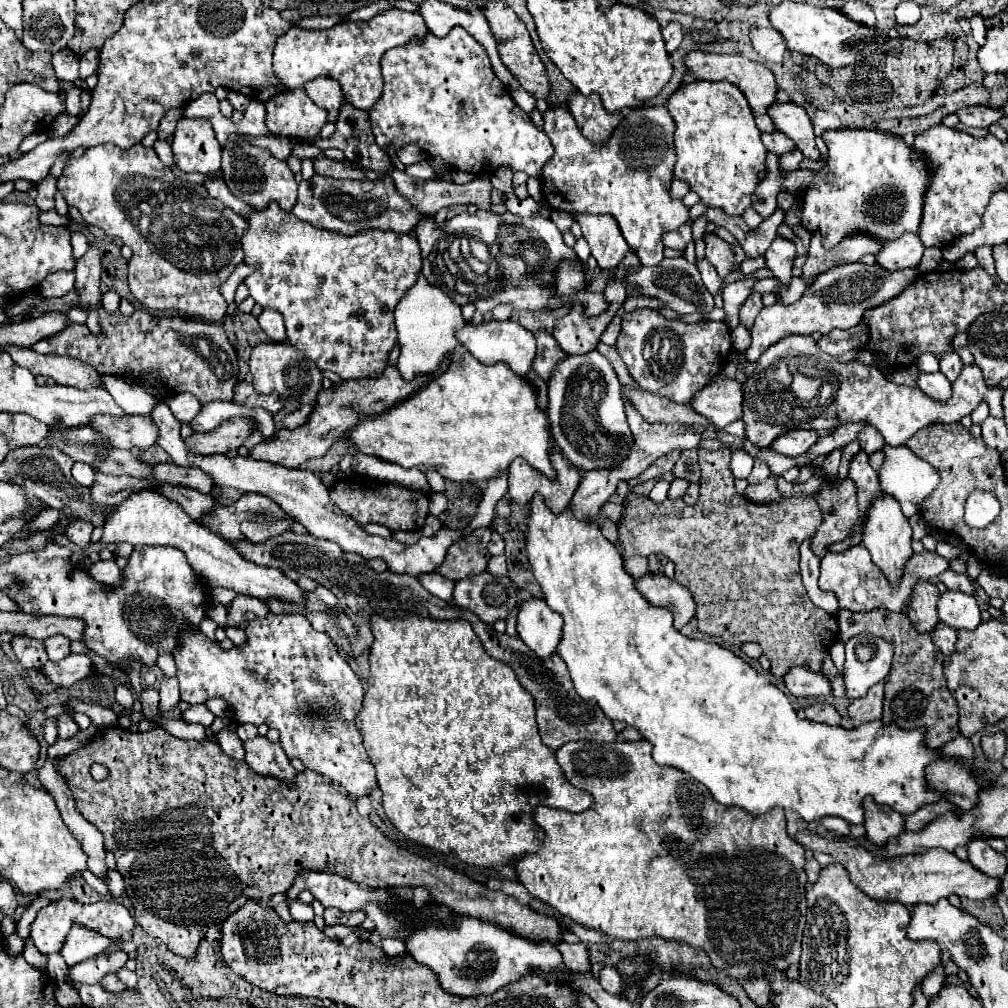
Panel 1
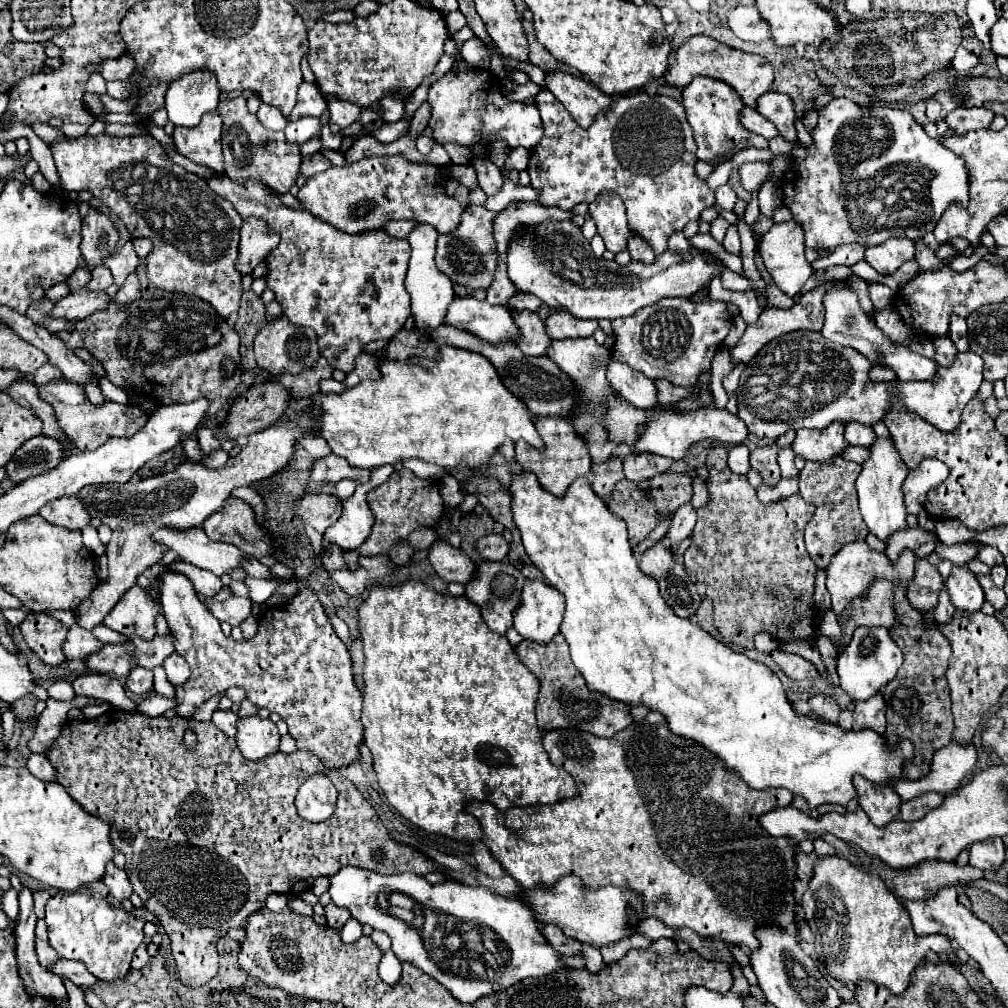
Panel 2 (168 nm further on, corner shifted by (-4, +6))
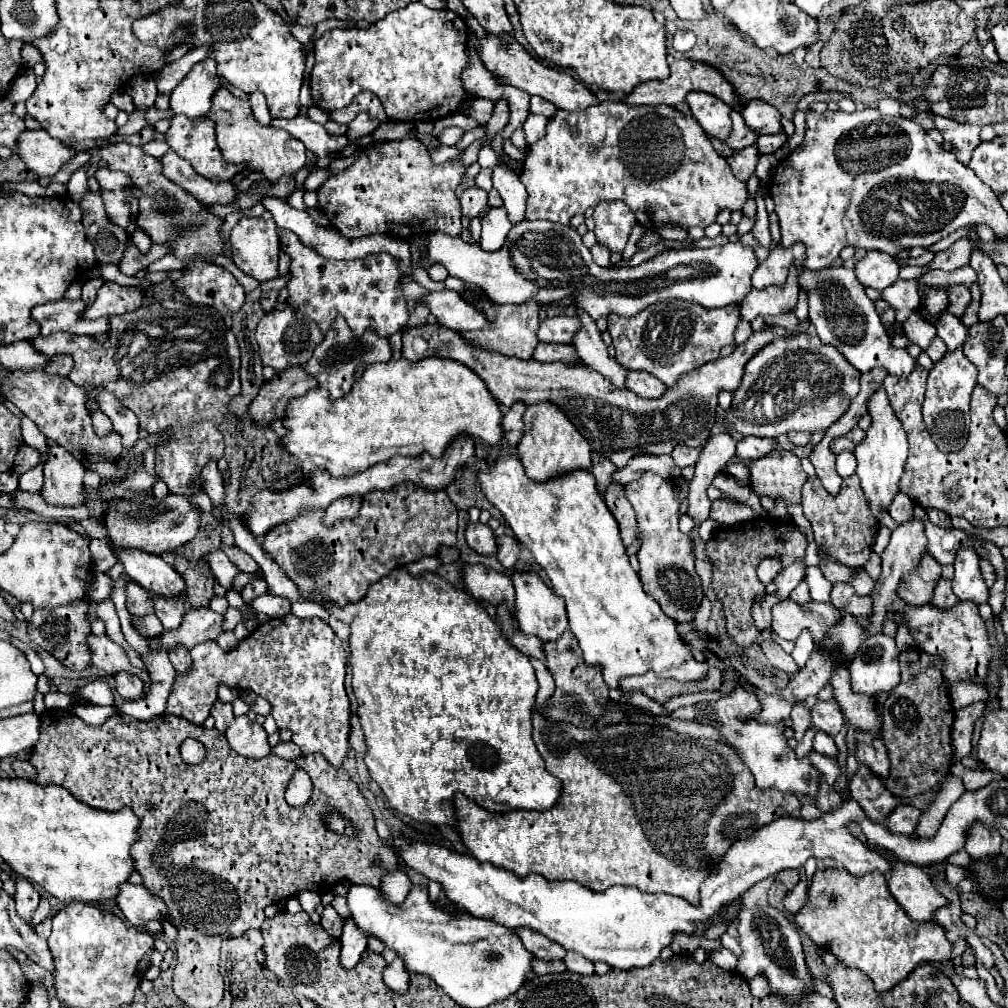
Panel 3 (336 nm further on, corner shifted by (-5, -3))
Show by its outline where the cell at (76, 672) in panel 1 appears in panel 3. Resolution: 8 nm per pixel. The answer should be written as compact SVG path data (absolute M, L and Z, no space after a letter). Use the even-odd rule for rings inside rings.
M189 609L189 613L183 617L181 627L175 631L163 631L159 641L167 651L179 643L187 649L193 649L199 643L217 639L221 635L221 623L223 615L211 609Z

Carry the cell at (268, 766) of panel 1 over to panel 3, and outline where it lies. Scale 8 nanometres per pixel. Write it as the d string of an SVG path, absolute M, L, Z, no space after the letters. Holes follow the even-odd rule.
M239 715L227 727L225 737L229 747L247 759L261 759L271 755L271 745L267 741L265 729L247 715Z

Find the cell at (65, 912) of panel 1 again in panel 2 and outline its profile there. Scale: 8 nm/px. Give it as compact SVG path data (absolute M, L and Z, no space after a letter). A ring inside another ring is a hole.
M60 892L46 902L46 924L50 946L68 960L82 960L88 970L104 982L114 982L130 970L132 954L142 944L146 920L108 904L102 896L82 892Z

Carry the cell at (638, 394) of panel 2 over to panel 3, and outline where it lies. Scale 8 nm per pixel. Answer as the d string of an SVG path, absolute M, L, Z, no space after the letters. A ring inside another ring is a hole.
M577 311L577 317L581 321L579 331L573 335L573 347L581 361L589 365L591 369L599 371L603 377L611 379L613 385L625 389L625 375L627 369L621 367L615 359L607 355L607 345L601 339L601 331L597 329L595 321L585 311Z

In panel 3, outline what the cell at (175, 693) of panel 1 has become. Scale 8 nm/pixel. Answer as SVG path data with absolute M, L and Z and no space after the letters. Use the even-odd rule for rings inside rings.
M175 647L169 653L169 659L171 659L171 663L173 663L173 667L175 667L177 673L185 673L191 667L191 655L189 655L187 647Z

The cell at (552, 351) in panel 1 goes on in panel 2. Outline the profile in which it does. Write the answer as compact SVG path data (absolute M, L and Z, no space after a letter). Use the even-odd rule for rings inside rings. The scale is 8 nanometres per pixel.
M518 312L514 314L516 322L520 324L520 330L524 334L524 338L520 340L520 350L526 356L546 356L548 346L552 344L552 340L546 334L544 322L536 316L536 312Z

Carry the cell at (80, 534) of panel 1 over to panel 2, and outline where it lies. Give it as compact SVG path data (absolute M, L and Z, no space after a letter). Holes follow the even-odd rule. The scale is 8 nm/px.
M64 496L56 502L48 502L44 510L40 510L42 518L46 518L50 524L68 528L68 530L82 530L90 524L90 514L82 506L82 502L76 496Z

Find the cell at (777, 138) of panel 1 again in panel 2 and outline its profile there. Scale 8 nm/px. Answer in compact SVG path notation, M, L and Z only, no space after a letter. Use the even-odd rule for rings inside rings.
M744 108L744 112L742 112L742 124L744 124L748 130L752 130L752 132L762 134L766 140L778 136L776 126L772 126L772 122L768 122L768 120L766 120L762 114L758 114L756 110Z

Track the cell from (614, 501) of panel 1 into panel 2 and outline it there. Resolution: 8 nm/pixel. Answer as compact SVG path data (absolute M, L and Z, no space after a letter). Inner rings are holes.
M602 462L602 464L594 464L592 466L594 472L594 484L592 490L596 492L596 496L600 496L604 502L608 502L612 498L612 490L616 486L616 482L620 482L624 478L624 470L622 470L622 462Z

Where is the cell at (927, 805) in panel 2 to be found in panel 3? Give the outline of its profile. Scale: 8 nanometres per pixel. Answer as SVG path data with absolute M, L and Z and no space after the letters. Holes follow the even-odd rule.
M899 805L887 817L885 827L891 833L897 833L897 835L911 835L915 831L915 825L917 825L919 815L921 815L921 811L917 807L913 807L913 805Z

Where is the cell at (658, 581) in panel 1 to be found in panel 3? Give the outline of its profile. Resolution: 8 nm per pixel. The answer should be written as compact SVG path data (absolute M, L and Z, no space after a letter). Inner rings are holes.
M645 473L641 479L625 485L625 495L637 513L637 559L641 563L641 583L663 609L663 613L677 623L691 623L703 599L701 579L695 573L695 539L679 531L679 501L675 497L673 481L661 475Z

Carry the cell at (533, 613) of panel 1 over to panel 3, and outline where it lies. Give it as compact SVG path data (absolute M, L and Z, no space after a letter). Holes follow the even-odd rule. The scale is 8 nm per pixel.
M513 573L511 579L517 591L515 619L521 623L521 631L527 635L537 635L543 641L559 639L563 631L569 627L567 613L565 613L565 601L559 595L555 595L535 573Z

